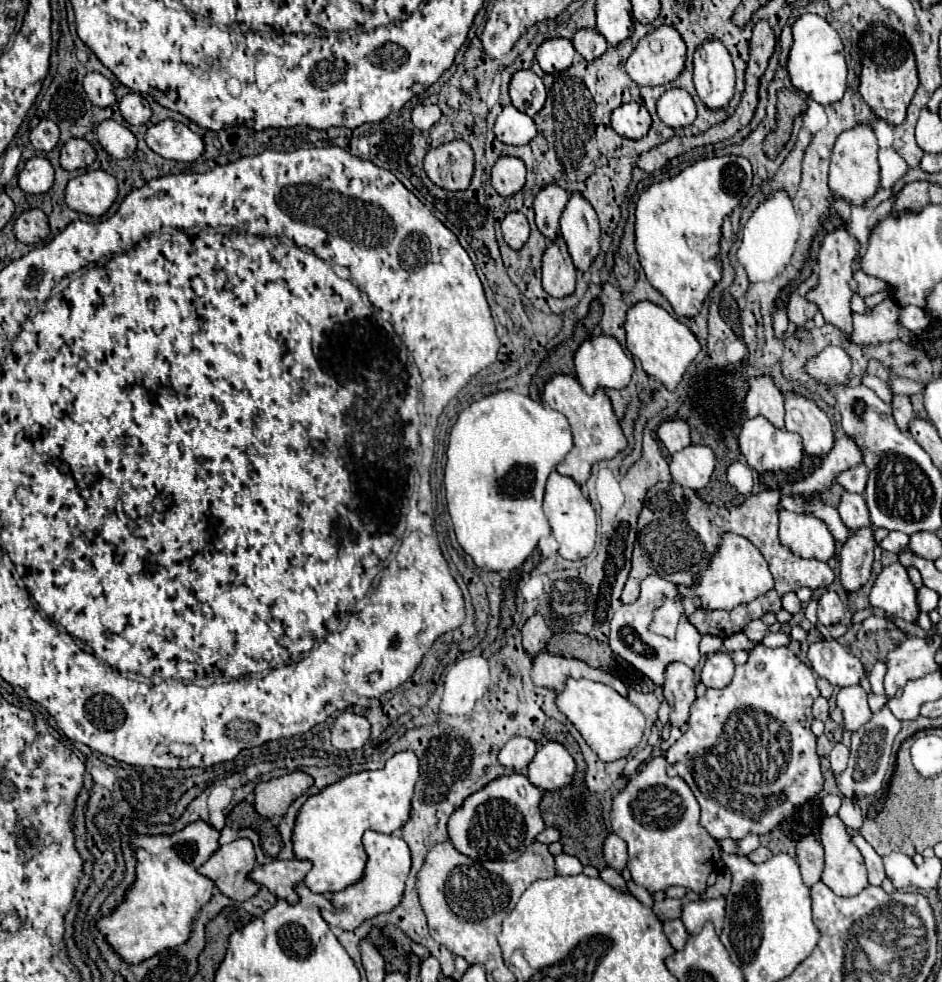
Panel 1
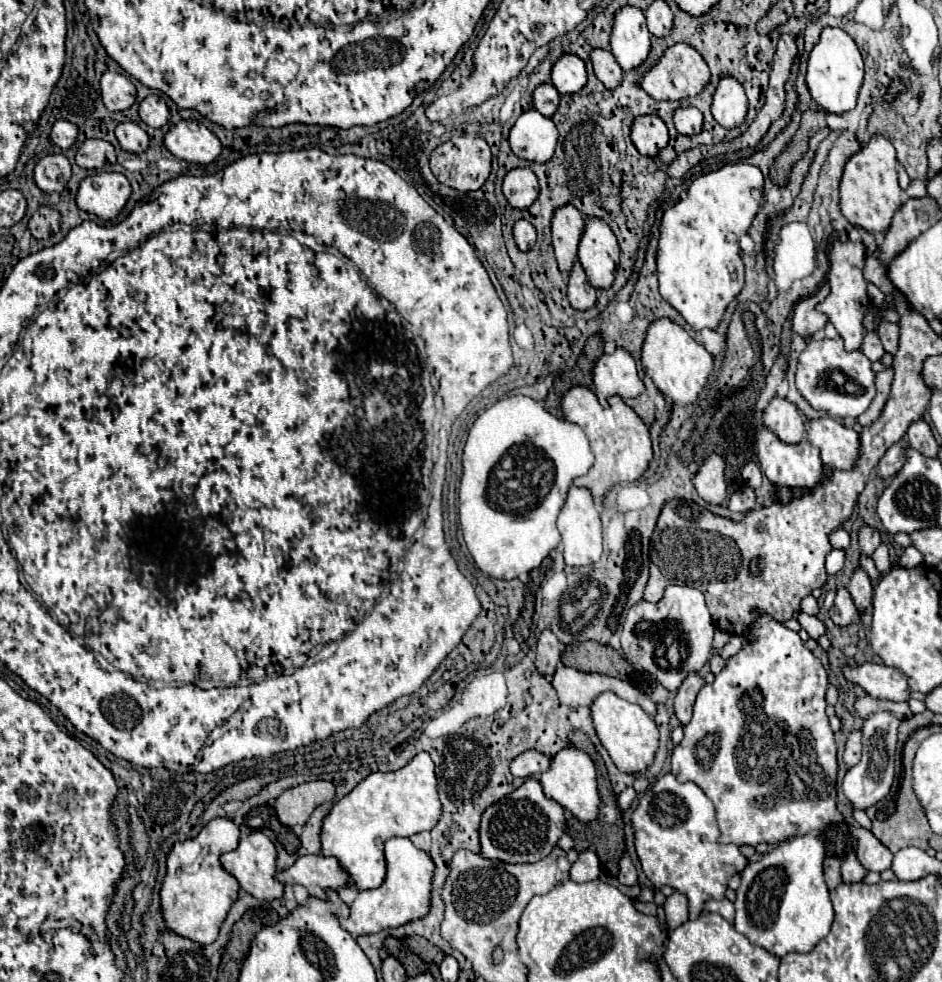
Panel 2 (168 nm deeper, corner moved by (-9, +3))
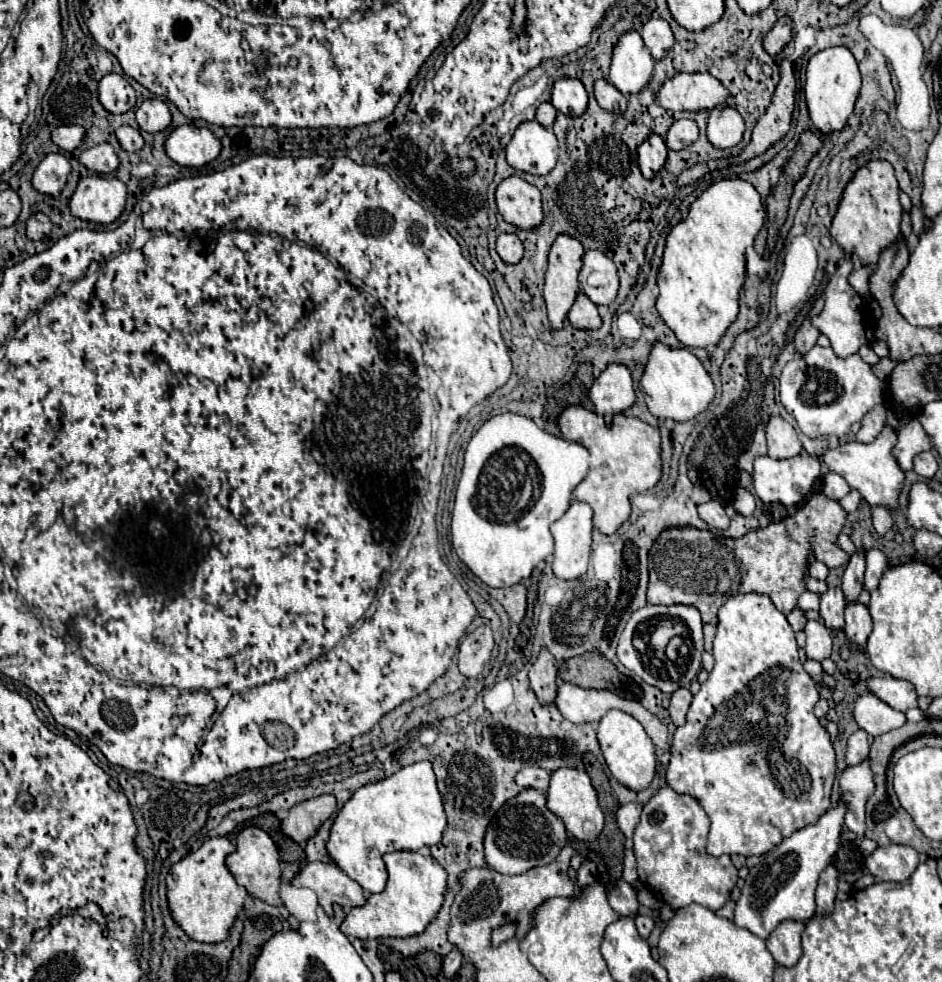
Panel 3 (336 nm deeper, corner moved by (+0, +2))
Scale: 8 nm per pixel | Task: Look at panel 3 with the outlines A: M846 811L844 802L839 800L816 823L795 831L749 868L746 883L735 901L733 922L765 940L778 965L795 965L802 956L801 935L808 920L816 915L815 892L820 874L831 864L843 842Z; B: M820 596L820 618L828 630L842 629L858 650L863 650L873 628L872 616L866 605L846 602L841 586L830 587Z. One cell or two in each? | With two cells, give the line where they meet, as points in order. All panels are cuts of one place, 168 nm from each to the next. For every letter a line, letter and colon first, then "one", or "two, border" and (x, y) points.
A: two, border (806, 922), (786, 920), (765, 940)
B: two, border (847, 602), (844, 608), (843, 629)

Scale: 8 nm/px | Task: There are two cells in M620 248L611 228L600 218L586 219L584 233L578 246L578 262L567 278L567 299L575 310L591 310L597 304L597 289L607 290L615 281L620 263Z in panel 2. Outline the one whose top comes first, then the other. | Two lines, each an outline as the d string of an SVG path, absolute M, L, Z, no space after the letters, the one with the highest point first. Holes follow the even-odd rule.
M600 218L586 219L578 246L578 261L596 289L607 290L615 281L620 248L611 228Z
M579 261L567 278L567 299L575 310L591 310L597 304L597 289L586 277Z

